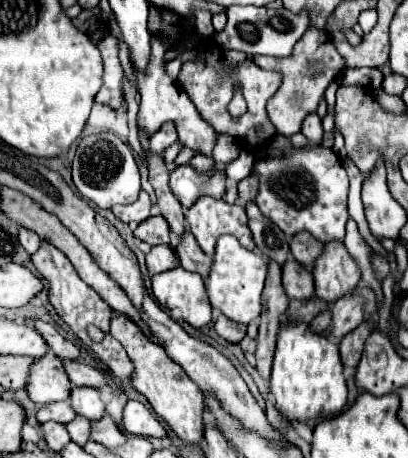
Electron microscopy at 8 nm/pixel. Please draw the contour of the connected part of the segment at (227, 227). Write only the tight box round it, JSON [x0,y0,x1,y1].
[187,197,255,257]

